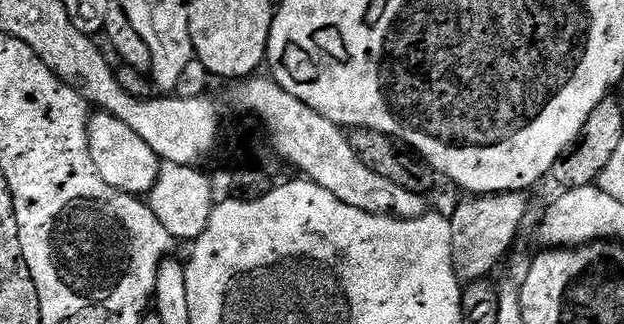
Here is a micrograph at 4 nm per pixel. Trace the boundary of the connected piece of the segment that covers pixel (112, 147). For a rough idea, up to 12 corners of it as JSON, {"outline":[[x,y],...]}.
{"outline":[[103,110],[88,125],[98,174],[114,190],[151,193],[162,161]]}

